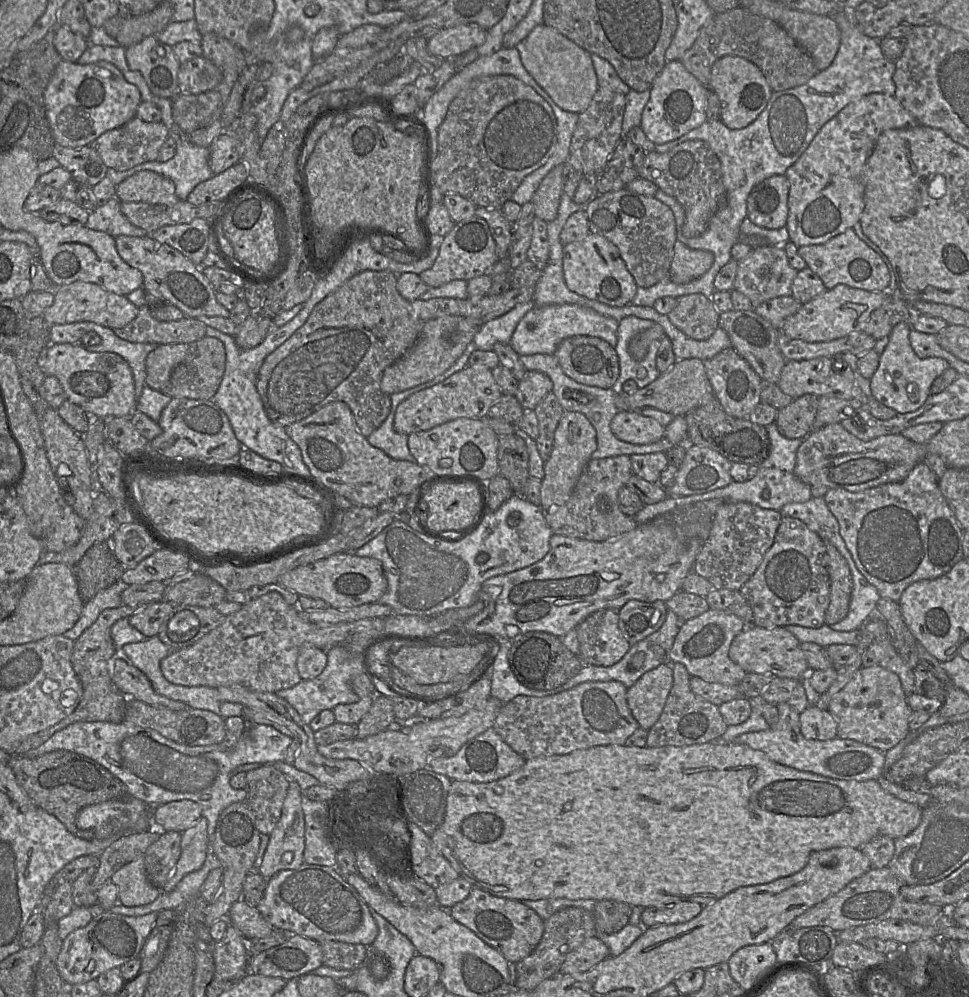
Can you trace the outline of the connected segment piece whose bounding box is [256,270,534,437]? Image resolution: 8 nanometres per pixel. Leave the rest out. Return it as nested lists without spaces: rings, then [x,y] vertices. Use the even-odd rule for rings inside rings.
[[[365,270],[362,271],[347,282],[345,282],[342,286],[340,286],[337,290],[327,295],[322,301],[320,301],[310,313],[306,322],[297,329],[283,344],[281,344],[278,348],[276,348],[273,352],[271,352],[263,361],[256,380],[256,389],[261,398],[263,408],[270,419],[270,421],[275,425],[280,425],[283,427],[287,427],[290,424],[300,421],[312,413],[327,405],[330,402],[342,401],[345,402],[351,409],[356,426],[360,433],[368,437],[371,433],[373,433],[377,428],[379,428],[383,422],[388,417],[391,410],[391,398],[390,395],[384,393],[381,390],[381,379],[384,370],[400,359],[417,341],[424,324],[431,320],[442,316],[460,316],[466,318],[470,322],[475,322],[478,326],[482,326],[486,322],[503,316],[514,307],[519,304],[528,302],[533,300],[534,288],[511,288],[504,294],[492,296],[487,294],[482,297],[468,297],[466,299],[458,299],[458,298],[433,298],[430,300],[414,300],[409,301],[405,299],[397,289],[397,280],[398,276],[390,271],[372,271]]]

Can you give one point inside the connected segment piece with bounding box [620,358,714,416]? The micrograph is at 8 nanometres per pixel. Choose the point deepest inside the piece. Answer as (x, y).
(685, 386)

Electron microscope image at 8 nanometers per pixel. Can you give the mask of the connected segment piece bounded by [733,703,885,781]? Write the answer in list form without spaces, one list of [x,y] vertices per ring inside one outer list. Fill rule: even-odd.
[[[778,703],[776,707],[779,719],[775,726],[764,731],[741,734],[733,743],[762,751],[778,764],[832,779],[867,781],[884,776],[885,754],[880,750],[838,737],[826,741],[808,740],[801,734],[800,713],[787,703]]]

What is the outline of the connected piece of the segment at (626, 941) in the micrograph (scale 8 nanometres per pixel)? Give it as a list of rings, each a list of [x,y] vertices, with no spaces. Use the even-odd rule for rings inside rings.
[[[634,906],[629,924],[613,934],[597,933],[598,937],[608,948],[611,956],[618,956],[628,949],[644,932],[642,913],[646,907]]]

